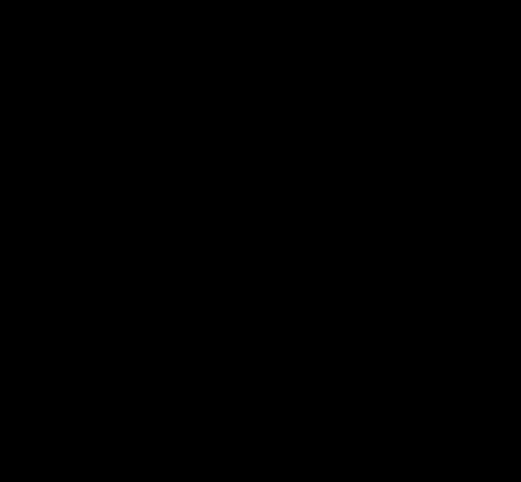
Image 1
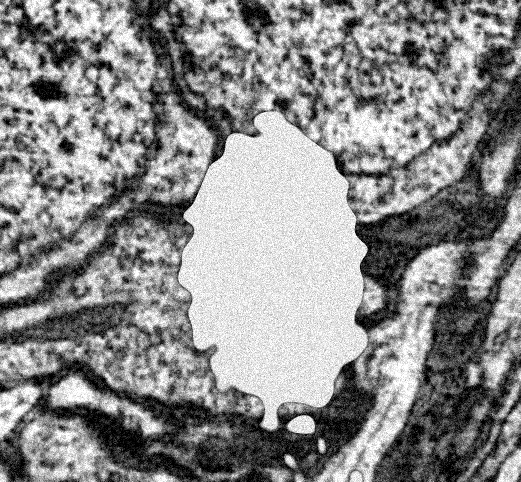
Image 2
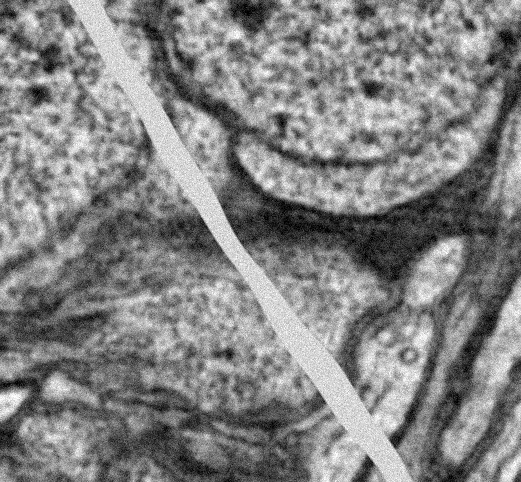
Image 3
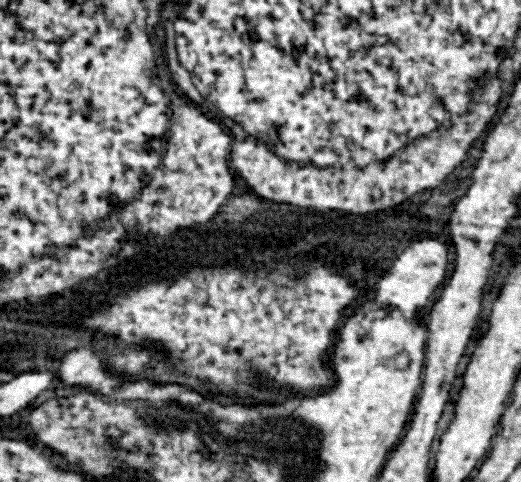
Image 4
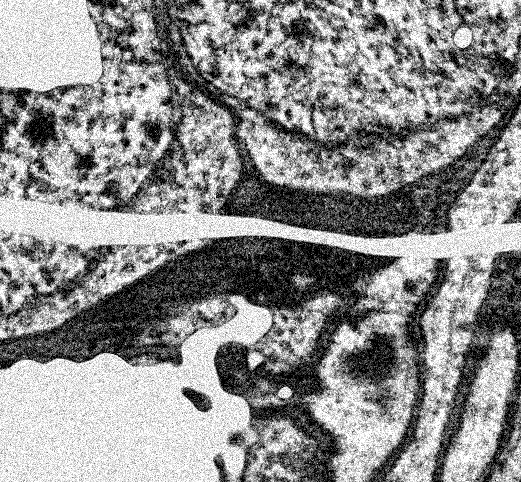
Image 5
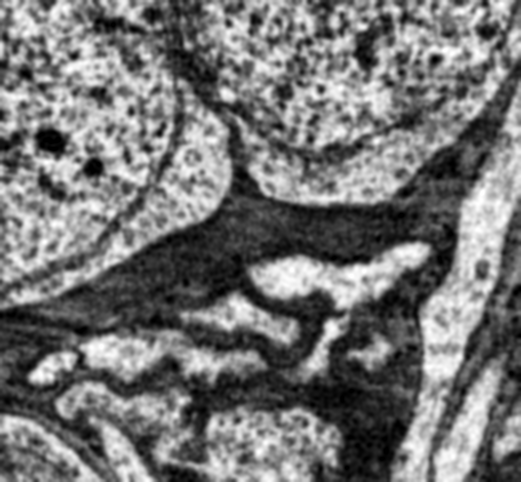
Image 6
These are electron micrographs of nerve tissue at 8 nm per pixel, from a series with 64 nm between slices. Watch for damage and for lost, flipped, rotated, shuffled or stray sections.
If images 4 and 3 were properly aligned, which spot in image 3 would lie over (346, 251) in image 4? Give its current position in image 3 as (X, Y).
(357, 252)

